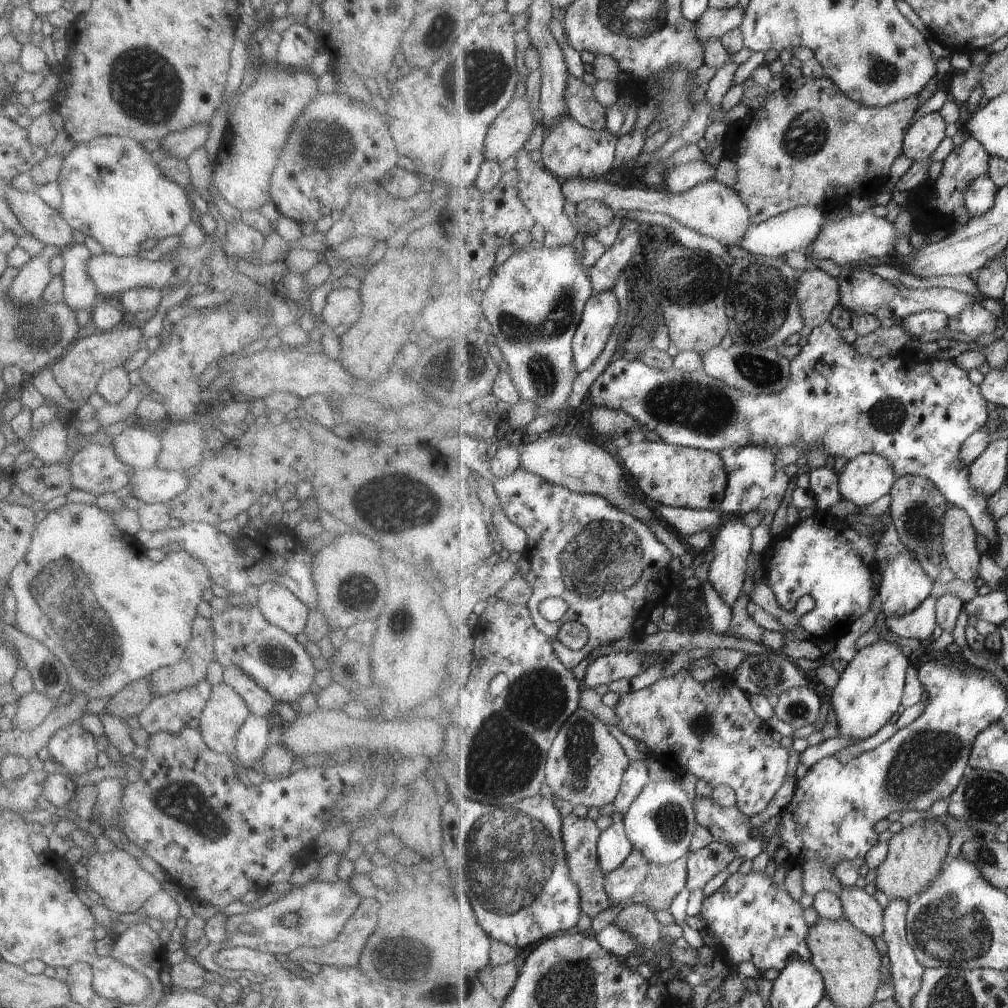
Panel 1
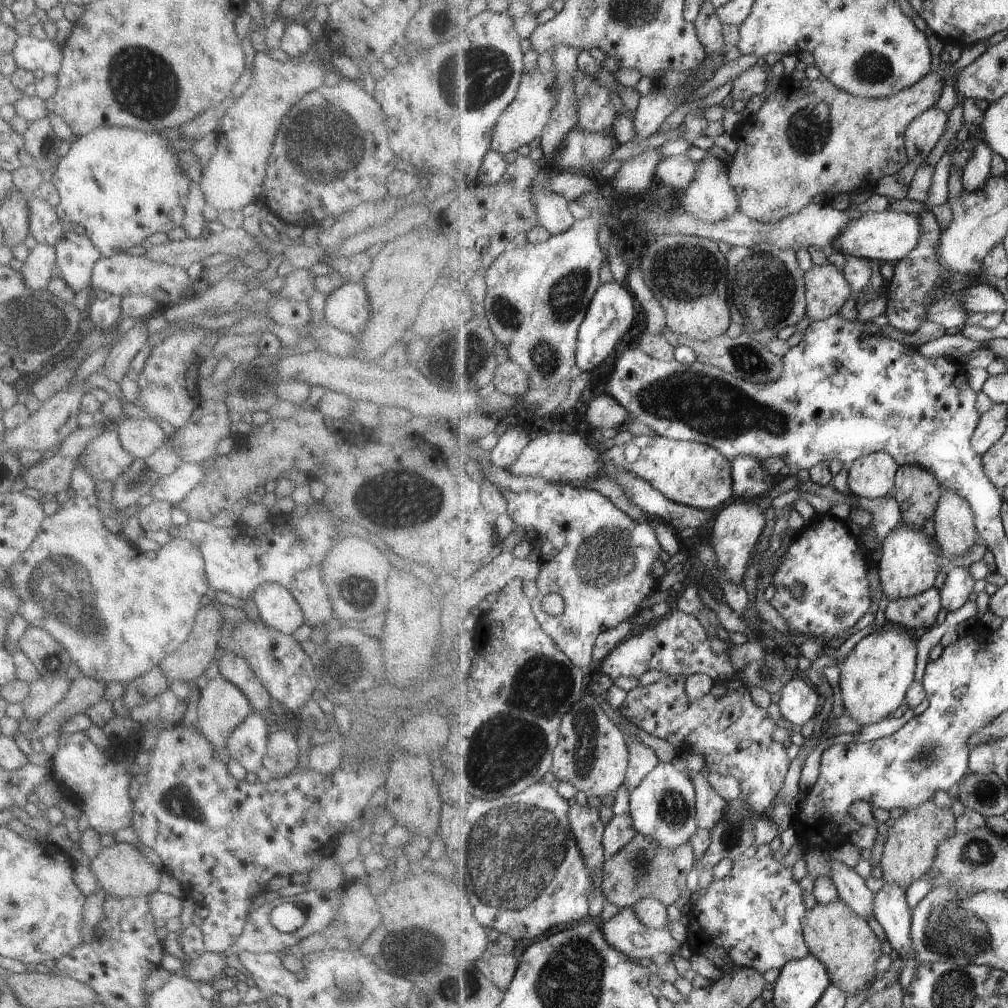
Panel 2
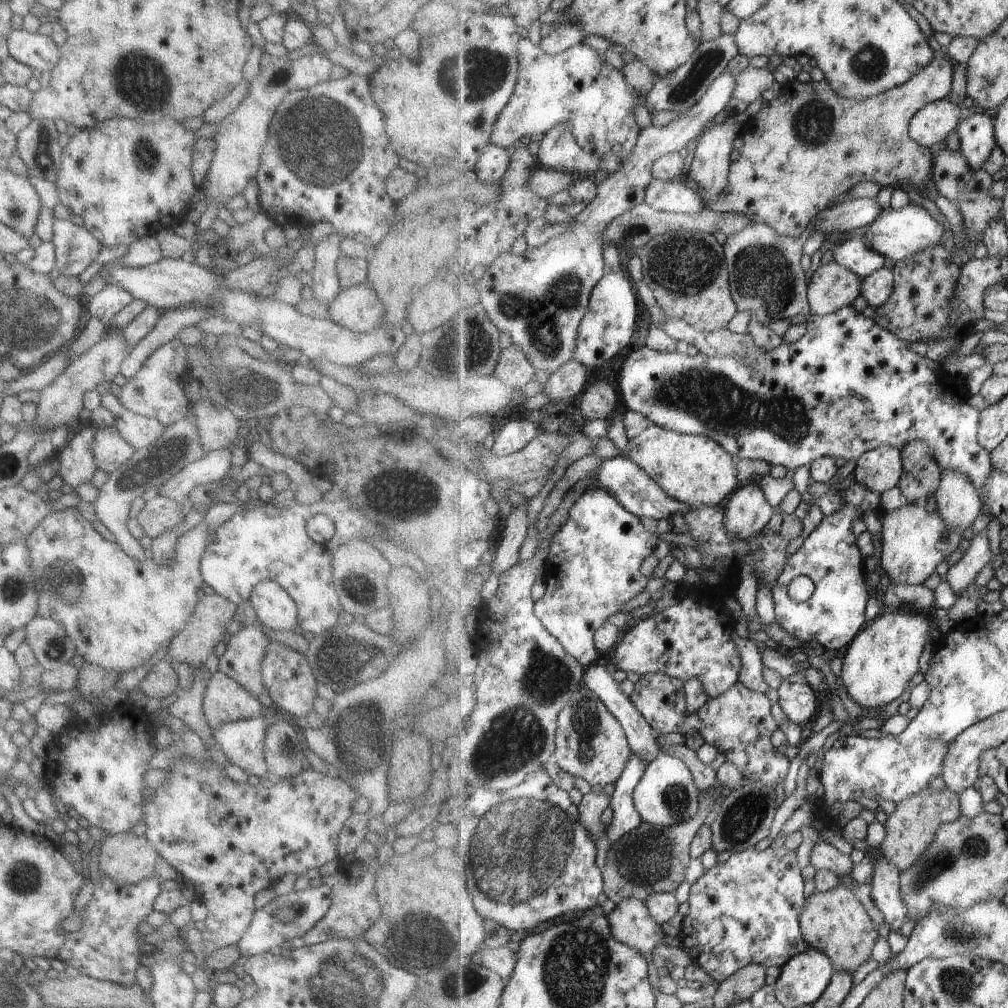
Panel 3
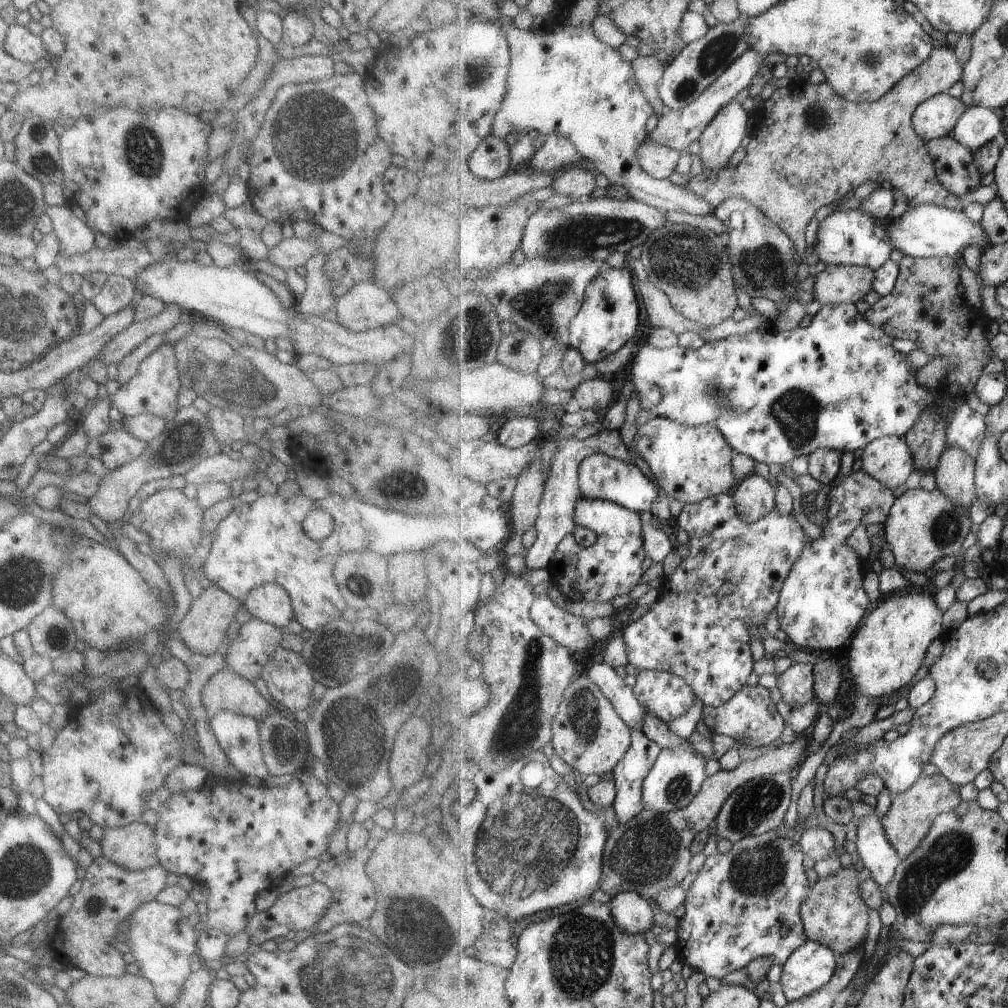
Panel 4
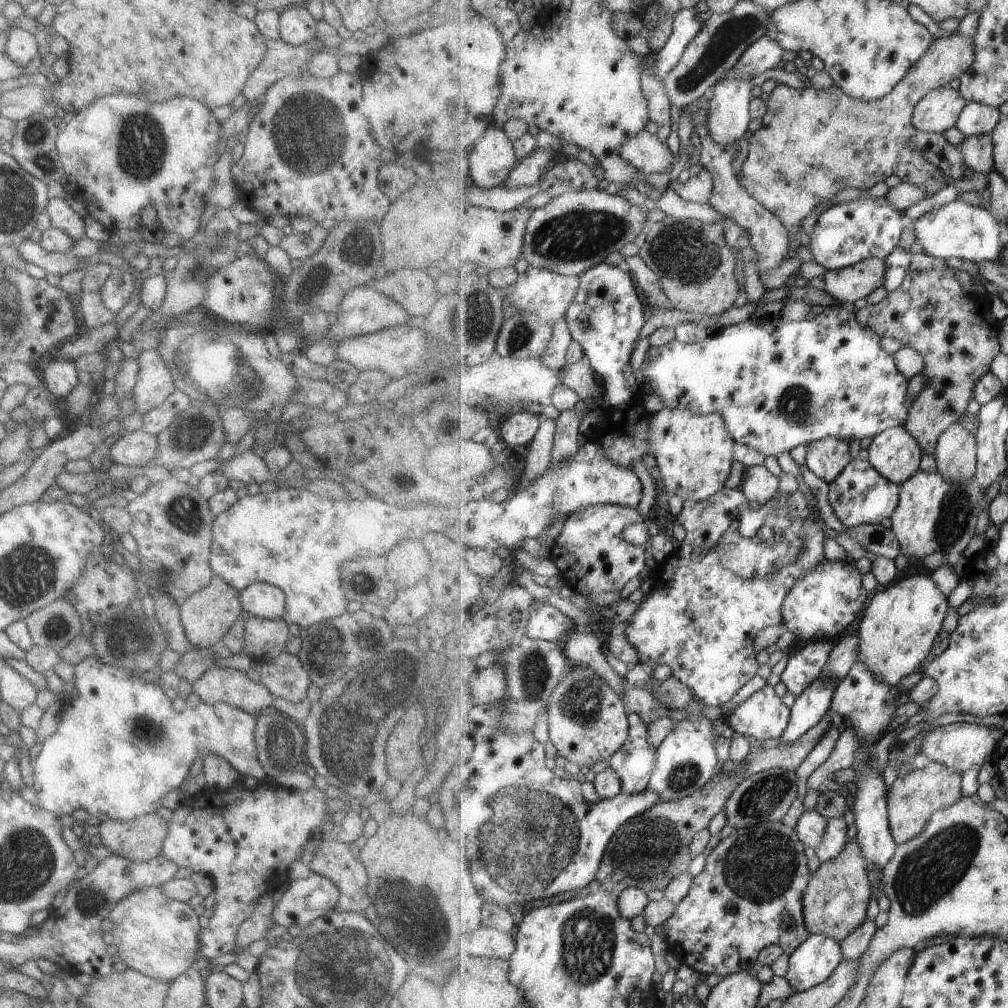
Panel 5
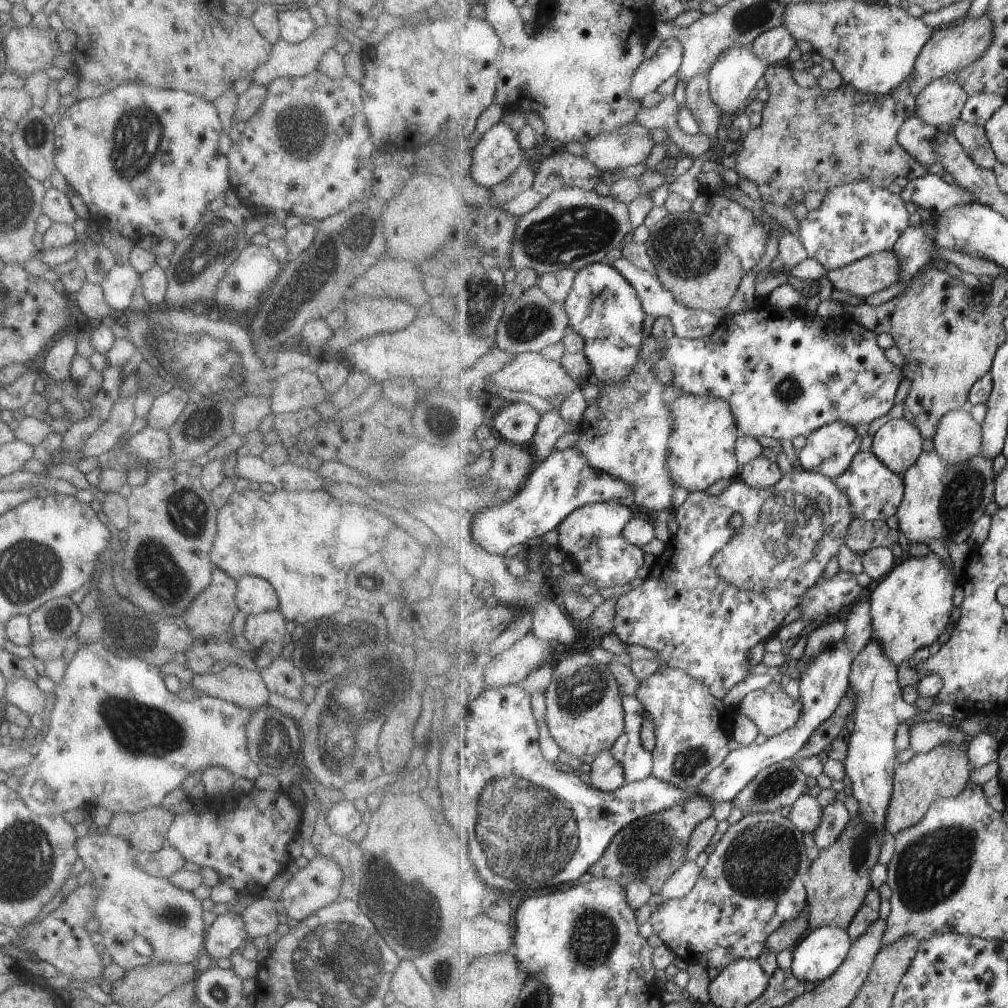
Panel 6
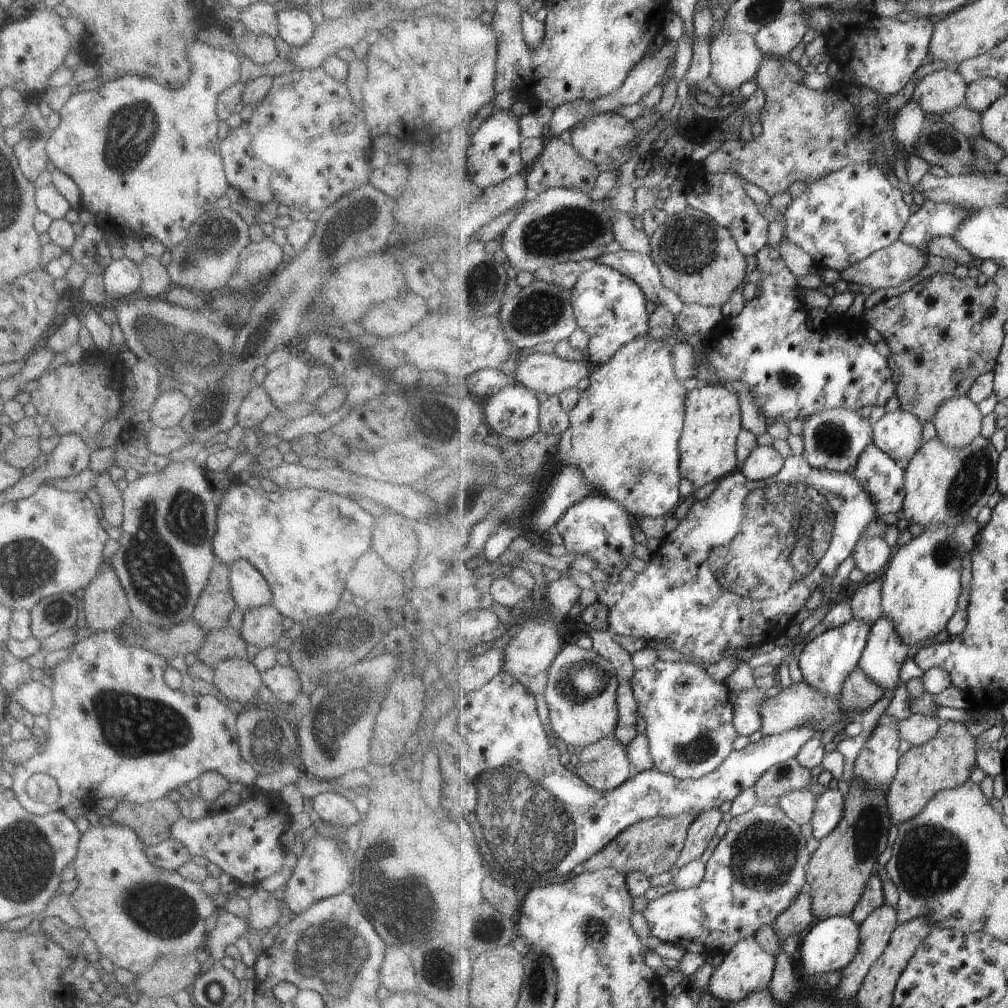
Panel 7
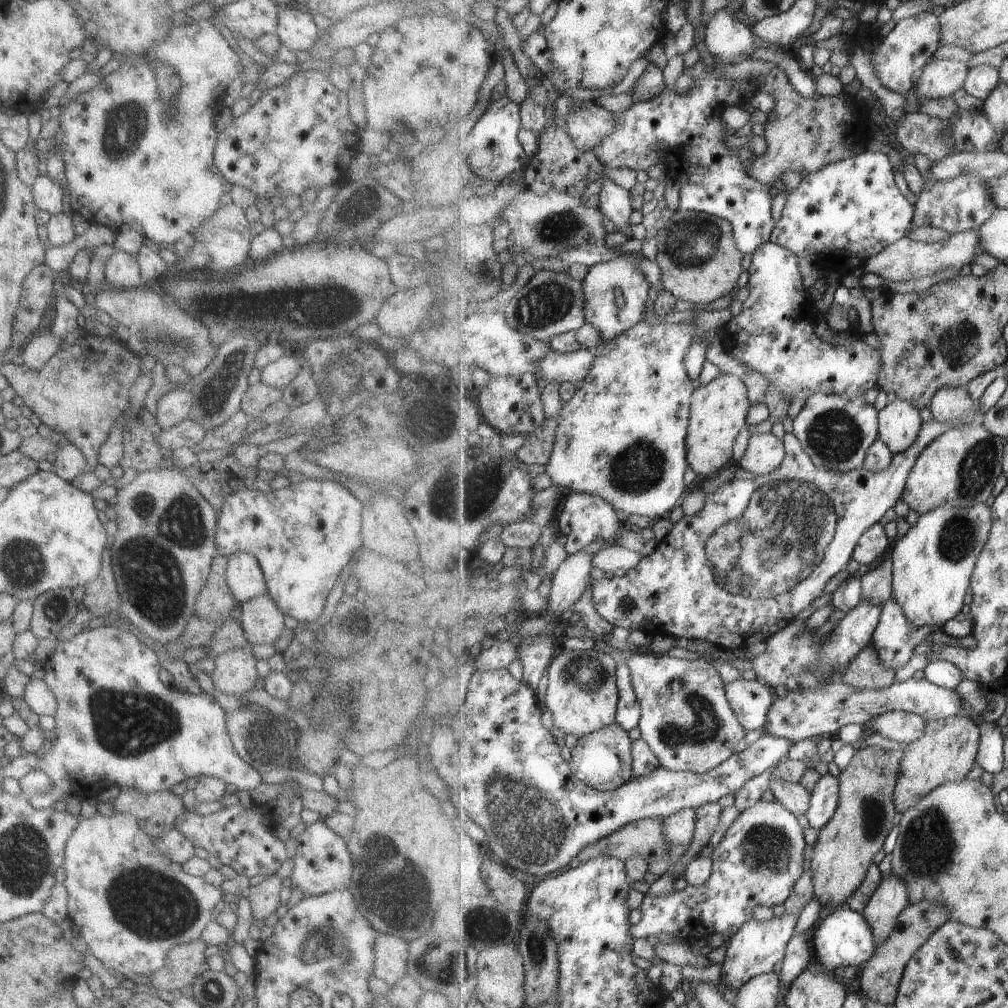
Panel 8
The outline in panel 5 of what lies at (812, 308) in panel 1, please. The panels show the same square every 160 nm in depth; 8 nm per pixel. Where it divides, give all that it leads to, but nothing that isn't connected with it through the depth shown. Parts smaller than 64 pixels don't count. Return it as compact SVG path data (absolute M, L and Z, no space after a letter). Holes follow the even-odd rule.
M881 259L862 260L840 271L827 271L822 279L824 290L838 300L839 304L857 302L871 292L884 286L888 264Z

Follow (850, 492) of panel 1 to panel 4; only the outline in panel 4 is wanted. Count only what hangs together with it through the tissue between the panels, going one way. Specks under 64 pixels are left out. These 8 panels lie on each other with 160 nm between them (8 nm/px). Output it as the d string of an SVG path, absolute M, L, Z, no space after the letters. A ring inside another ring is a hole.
M898 436L874 440L864 448L861 470L891 490L909 480L916 464L908 441Z

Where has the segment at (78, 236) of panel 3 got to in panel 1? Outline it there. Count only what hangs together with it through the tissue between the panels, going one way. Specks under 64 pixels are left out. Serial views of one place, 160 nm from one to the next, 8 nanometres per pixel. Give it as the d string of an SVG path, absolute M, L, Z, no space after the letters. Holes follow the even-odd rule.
M73 241L60 249L59 254L63 263L59 274L62 278L62 303L73 312L84 310L89 313L98 293L84 271L85 261L90 257L89 251L83 243Z

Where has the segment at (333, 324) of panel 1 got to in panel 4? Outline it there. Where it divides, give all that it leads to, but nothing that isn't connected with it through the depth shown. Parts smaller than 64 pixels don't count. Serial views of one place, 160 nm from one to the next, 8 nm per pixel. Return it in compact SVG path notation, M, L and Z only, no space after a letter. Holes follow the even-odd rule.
M372 280L355 283L345 294L334 299L335 322L353 332L399 321L399 312L385 290L371 284Z

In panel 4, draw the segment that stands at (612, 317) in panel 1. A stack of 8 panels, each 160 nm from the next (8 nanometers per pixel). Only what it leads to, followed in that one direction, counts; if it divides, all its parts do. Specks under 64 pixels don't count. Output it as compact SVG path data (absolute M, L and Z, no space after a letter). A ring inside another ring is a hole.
M606 264L604 270L589 285L581 312L573 319L570 328L570 346L579 350L586 362L596 363L605 360L609 354L615 354L637 334L637 328L641 324L641 306L639 306L637 292L633 288L634 278L634 274L631 274L627 267L615 270L611 265Z

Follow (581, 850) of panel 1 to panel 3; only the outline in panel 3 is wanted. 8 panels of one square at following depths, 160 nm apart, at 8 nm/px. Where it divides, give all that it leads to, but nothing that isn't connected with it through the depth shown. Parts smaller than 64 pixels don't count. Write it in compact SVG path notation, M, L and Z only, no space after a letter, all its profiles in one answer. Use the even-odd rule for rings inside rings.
M590 792L585 795L578 805L581 812L581 822L585 824L585 828L589 830L589 834L593 836L595 842L599 842L605 836L605 828L601 820L601 814L610 807L611 797L606 796L604 792Z

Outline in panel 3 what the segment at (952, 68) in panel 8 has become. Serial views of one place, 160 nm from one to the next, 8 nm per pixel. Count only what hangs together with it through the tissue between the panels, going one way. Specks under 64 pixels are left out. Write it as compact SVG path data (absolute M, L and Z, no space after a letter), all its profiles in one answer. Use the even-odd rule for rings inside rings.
M951 100L927 104L912 119L910 136L918 144L931 147L939 144L959 127L962 106Z

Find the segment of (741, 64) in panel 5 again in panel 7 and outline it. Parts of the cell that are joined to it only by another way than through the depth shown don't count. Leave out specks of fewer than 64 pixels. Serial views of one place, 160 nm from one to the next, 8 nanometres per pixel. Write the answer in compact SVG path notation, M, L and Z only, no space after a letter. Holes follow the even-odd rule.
M805 13L791 14L767 24L754 36L765 56L783 58L788 57L794 48L803 43L803 36L808 30Z

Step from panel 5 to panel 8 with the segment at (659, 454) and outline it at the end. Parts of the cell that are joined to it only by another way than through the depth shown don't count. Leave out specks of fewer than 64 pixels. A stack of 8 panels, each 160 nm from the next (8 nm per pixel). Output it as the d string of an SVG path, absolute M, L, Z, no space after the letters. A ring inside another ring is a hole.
M719 372L716 380L707 385L697 385L696 392L693 394L687 439L689 467L696 474L707 479L709 476L717 475L719 470L723 470L724 467L733 463L733 446L735 446L735 440L737 440L739 432L747 428L747 418L751 406L753 404L749 399L749 388L739 376Z

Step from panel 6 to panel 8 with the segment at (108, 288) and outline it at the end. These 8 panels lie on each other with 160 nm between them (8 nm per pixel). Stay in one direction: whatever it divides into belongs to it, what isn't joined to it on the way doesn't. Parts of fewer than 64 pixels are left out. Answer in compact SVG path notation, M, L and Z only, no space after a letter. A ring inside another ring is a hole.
M114 250L105 260L104 283L113 288L135 288L140 286L140 273L136 254Z

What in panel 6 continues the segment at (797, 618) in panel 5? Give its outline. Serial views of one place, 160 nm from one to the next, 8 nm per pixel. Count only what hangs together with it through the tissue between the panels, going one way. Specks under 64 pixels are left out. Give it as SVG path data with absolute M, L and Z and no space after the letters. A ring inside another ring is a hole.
M839 571L832 578L821 578L801 596L800 618L816 625L839 618L839 612L855 604L863 594L857 575Z

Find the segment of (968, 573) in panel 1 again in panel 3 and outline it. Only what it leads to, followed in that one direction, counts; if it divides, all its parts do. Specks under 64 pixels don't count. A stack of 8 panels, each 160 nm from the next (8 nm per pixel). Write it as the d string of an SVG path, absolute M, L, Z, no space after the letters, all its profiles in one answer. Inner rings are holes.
M945 470L936 493L937 512L951 528L969 528L983 510L979 488L961 470Z

